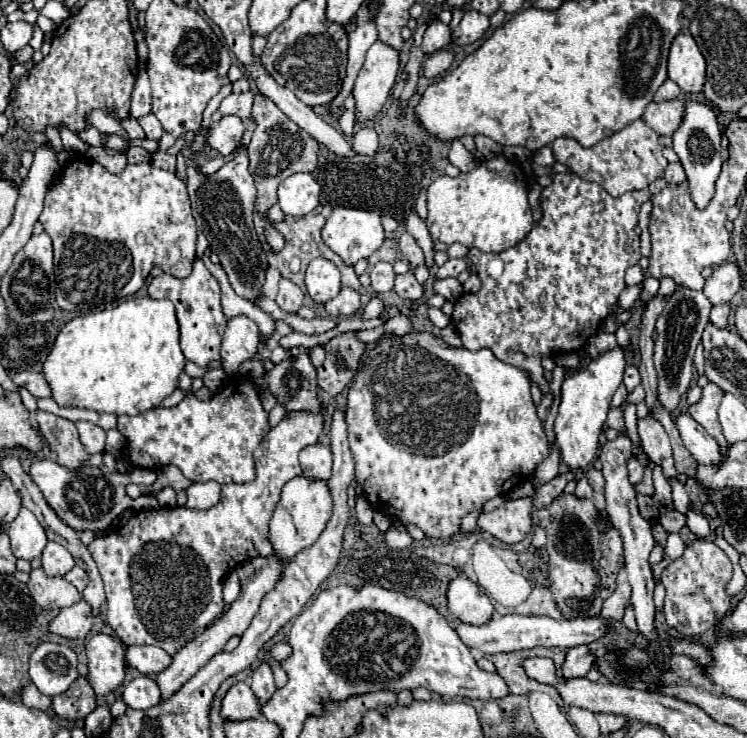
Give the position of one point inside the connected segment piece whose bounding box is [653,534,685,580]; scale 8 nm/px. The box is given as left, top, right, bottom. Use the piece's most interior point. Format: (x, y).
(675, 547)

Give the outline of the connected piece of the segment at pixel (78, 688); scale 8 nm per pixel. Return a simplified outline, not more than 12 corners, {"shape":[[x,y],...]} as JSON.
{"shape":[[79,676],[51,708],[65,720],[83,720],[97,708],[89,682]]}

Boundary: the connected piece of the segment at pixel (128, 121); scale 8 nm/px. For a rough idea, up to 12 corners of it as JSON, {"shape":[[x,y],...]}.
{"shape":[[133,116],[121,120],[131,140],[143,140],[145,132]]}

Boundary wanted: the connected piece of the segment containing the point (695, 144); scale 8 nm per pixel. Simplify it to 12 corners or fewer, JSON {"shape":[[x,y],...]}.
{"shape":[[685,100],[673,150],[693,202],[705,208],[721,172],[715,110]]}

